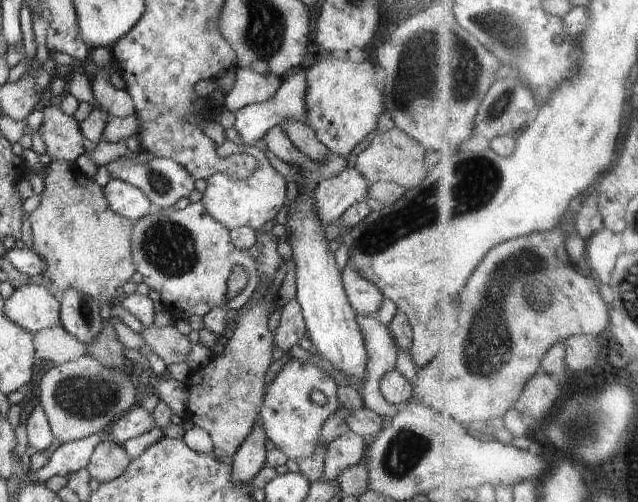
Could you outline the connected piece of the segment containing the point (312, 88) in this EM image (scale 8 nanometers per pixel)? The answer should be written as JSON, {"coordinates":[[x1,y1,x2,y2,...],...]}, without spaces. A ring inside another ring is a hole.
{"coordinates":[[331,56,326,61,308,61,305,70,308,82,305,97,307,123,332,154,347,158,358,143,376,134,378,117,385,110,383,91,376,87,374,80,374,65,368,61,357,64]]}

